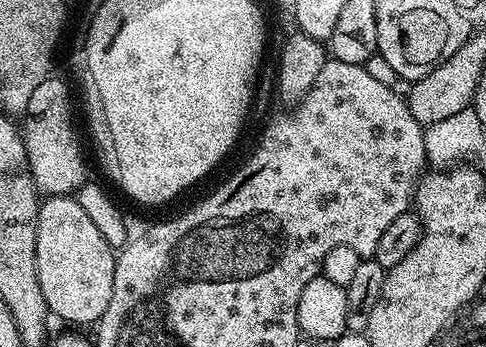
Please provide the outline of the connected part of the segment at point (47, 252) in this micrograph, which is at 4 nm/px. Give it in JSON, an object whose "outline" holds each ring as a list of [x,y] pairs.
{"outline":[[[51,196],[48,197],[38,207],[37,210],[37,241],[35,242],[35,262],[37,263],[37,277],[39,278],[39,286],[43,290],[43,298],[45,299],[46,309],[50,313],[53,312],[61,320],[66,320],[69,324],[89,324],[96,325],[101,319],[101,315],[107,310],[107,306],[111,302],[111,290],[115,281],[115,266],[117,257],[115,249],[109,245],[107,238],[103,238],[103,234],[99,234],[99,229],[91,222],[91,217],[83,211],[83,206],[79,206],[79,202],[73,196]]]}

